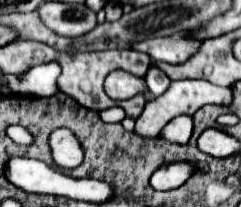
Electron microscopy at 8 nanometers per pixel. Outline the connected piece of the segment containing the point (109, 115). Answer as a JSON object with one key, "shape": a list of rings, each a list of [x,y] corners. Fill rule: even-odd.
{"shape":[[[114,106],[114,108],[108,108],[108,110],[100,112],[98,116],[102,118],[102,122],[120,122],[124,118],[124,110],[118,108],[118,106]]]}

